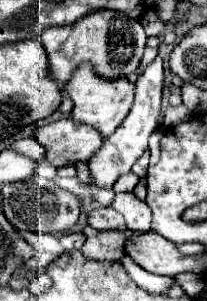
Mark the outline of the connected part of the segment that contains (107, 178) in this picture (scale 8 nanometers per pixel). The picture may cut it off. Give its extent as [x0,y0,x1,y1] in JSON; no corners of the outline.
[84,56,164,190]

